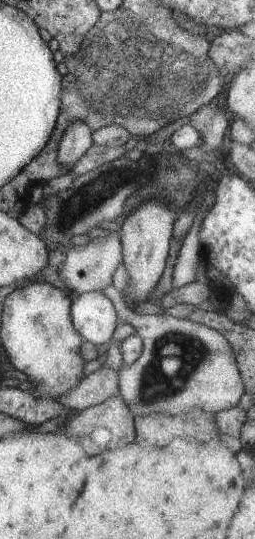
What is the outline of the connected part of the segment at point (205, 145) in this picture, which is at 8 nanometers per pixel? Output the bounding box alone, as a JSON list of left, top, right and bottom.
[189,101,231,152]

